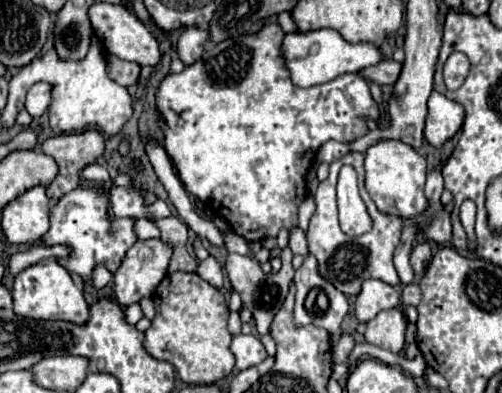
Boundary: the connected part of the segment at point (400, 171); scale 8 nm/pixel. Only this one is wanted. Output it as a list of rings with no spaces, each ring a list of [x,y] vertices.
[[[381,141],[375,147],[369,147],[365,155],[365,187],[381,213],[397,215],[401,219],[415,219],[423,215],[429,207],[429,201],[423,193],[425,175],[425,159],[413,147],[401,141]]]

